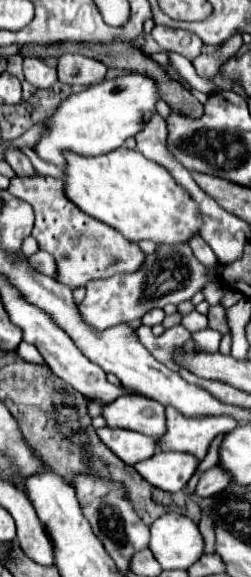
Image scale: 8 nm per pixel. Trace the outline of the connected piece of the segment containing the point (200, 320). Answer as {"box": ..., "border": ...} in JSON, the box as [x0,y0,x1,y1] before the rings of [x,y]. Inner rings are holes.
{"box":[182,310,208,332],"border":[[[192,310],[190,314],[186,314],[182,318],[182,324],[190,330],[190,332],[198,332],[198,330],[204,330],[208,326],[208,318],[204,314],[200,314],[198,310]]]}

